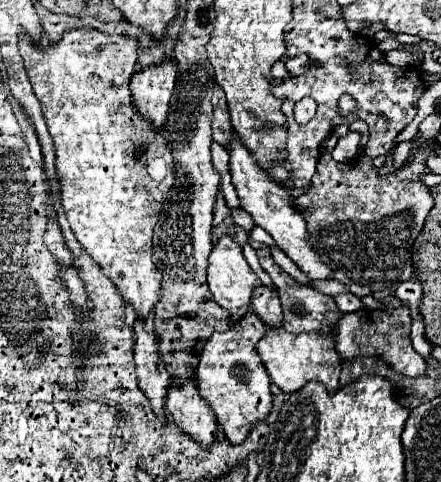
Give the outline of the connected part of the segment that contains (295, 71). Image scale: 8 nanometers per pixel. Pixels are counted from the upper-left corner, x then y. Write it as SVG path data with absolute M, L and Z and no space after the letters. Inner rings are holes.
M296 55L296 57L290 57L288 61L286 61L286 69L290 71L290 75L300 75L300 73L304 73L306 69L308 69L308 65L306 65L306 61L308 61L308 57L306 55Z

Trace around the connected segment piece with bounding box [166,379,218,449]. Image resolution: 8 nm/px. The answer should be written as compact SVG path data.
M190 379L184 385L174 385L168 391L168 415L174 423L190 435L200 447L208 449L218 437L218 425L210 405L198 395L196 381Z

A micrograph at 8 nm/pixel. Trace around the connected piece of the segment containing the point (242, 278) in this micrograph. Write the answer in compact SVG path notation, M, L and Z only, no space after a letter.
M228 235L218 239L218 243L214 245L208 261L210 261L210 265L208 265L208 285L210 285L210 291L214 295L214 301L222 309L230 311L232 321L240 321L240 317L244 317L248 313L254 287L260 287L262 281L256 277L256 273L246 263L246 259L242 255L242 247L238 243L234 243Z

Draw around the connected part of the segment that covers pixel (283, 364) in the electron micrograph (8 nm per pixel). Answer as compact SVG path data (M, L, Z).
M268 329L262 341L258 341L258 355L262 357L262 363L270 375L270 381L286 395L296 393L302 389L308 381L320 381L328 393L336 393L340 383L340 357L334 349L334 337L328 337L322 333L300 333L292 335L284 329Z

